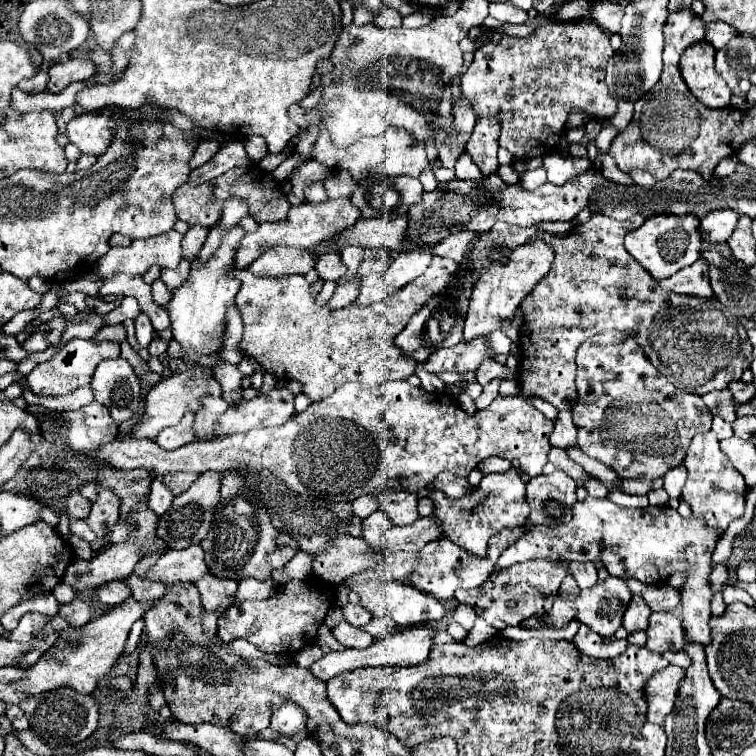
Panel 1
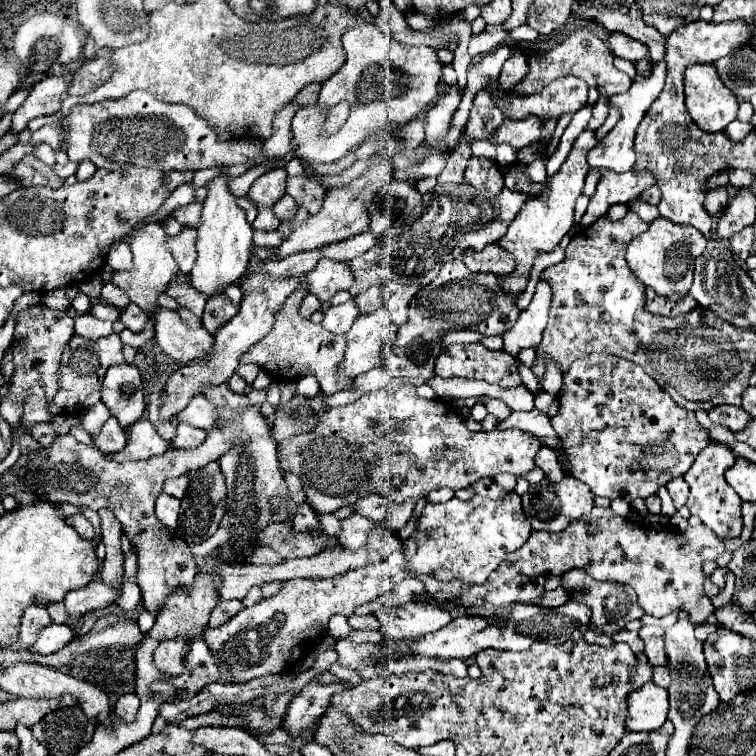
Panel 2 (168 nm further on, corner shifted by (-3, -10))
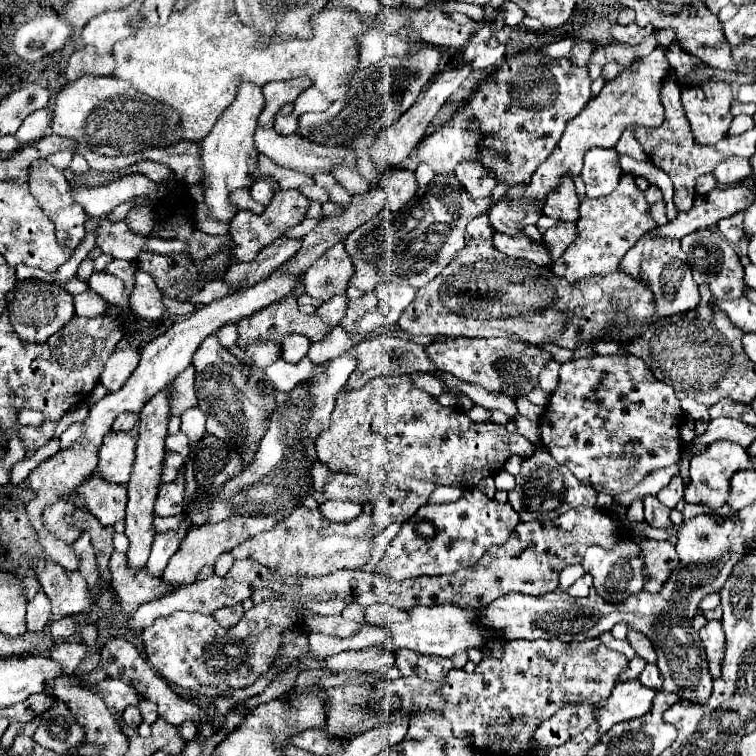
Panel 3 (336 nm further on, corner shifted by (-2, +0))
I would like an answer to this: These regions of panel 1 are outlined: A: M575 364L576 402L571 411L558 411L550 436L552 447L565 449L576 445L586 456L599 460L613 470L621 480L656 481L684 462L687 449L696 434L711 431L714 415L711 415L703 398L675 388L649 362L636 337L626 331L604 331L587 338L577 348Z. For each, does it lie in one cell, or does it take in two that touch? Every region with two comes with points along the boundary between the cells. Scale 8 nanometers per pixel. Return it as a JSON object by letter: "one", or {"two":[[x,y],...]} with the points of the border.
{"A":{"two":[[570,411],[572,421],[576,427],[576,444]]}}

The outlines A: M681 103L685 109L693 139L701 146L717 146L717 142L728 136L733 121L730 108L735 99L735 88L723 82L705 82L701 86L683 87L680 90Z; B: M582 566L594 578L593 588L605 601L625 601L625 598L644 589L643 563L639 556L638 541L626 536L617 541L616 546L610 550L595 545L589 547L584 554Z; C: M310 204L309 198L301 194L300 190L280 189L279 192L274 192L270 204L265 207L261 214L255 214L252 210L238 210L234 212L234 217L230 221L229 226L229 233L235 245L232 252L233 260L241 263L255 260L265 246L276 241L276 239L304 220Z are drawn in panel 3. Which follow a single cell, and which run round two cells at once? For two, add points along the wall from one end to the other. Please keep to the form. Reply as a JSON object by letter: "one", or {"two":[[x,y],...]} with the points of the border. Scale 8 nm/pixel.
{"A":"one","B":"one","C":"one"}

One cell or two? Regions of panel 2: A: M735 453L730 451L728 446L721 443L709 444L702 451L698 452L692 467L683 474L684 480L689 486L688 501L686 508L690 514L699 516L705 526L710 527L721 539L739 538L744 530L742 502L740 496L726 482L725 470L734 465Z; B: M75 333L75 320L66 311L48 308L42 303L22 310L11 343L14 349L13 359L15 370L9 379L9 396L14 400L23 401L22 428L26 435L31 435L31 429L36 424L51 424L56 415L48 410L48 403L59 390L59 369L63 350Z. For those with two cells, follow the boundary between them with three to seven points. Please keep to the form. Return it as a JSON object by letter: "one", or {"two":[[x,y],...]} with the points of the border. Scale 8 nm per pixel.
{"A":"one","B":"one"}

